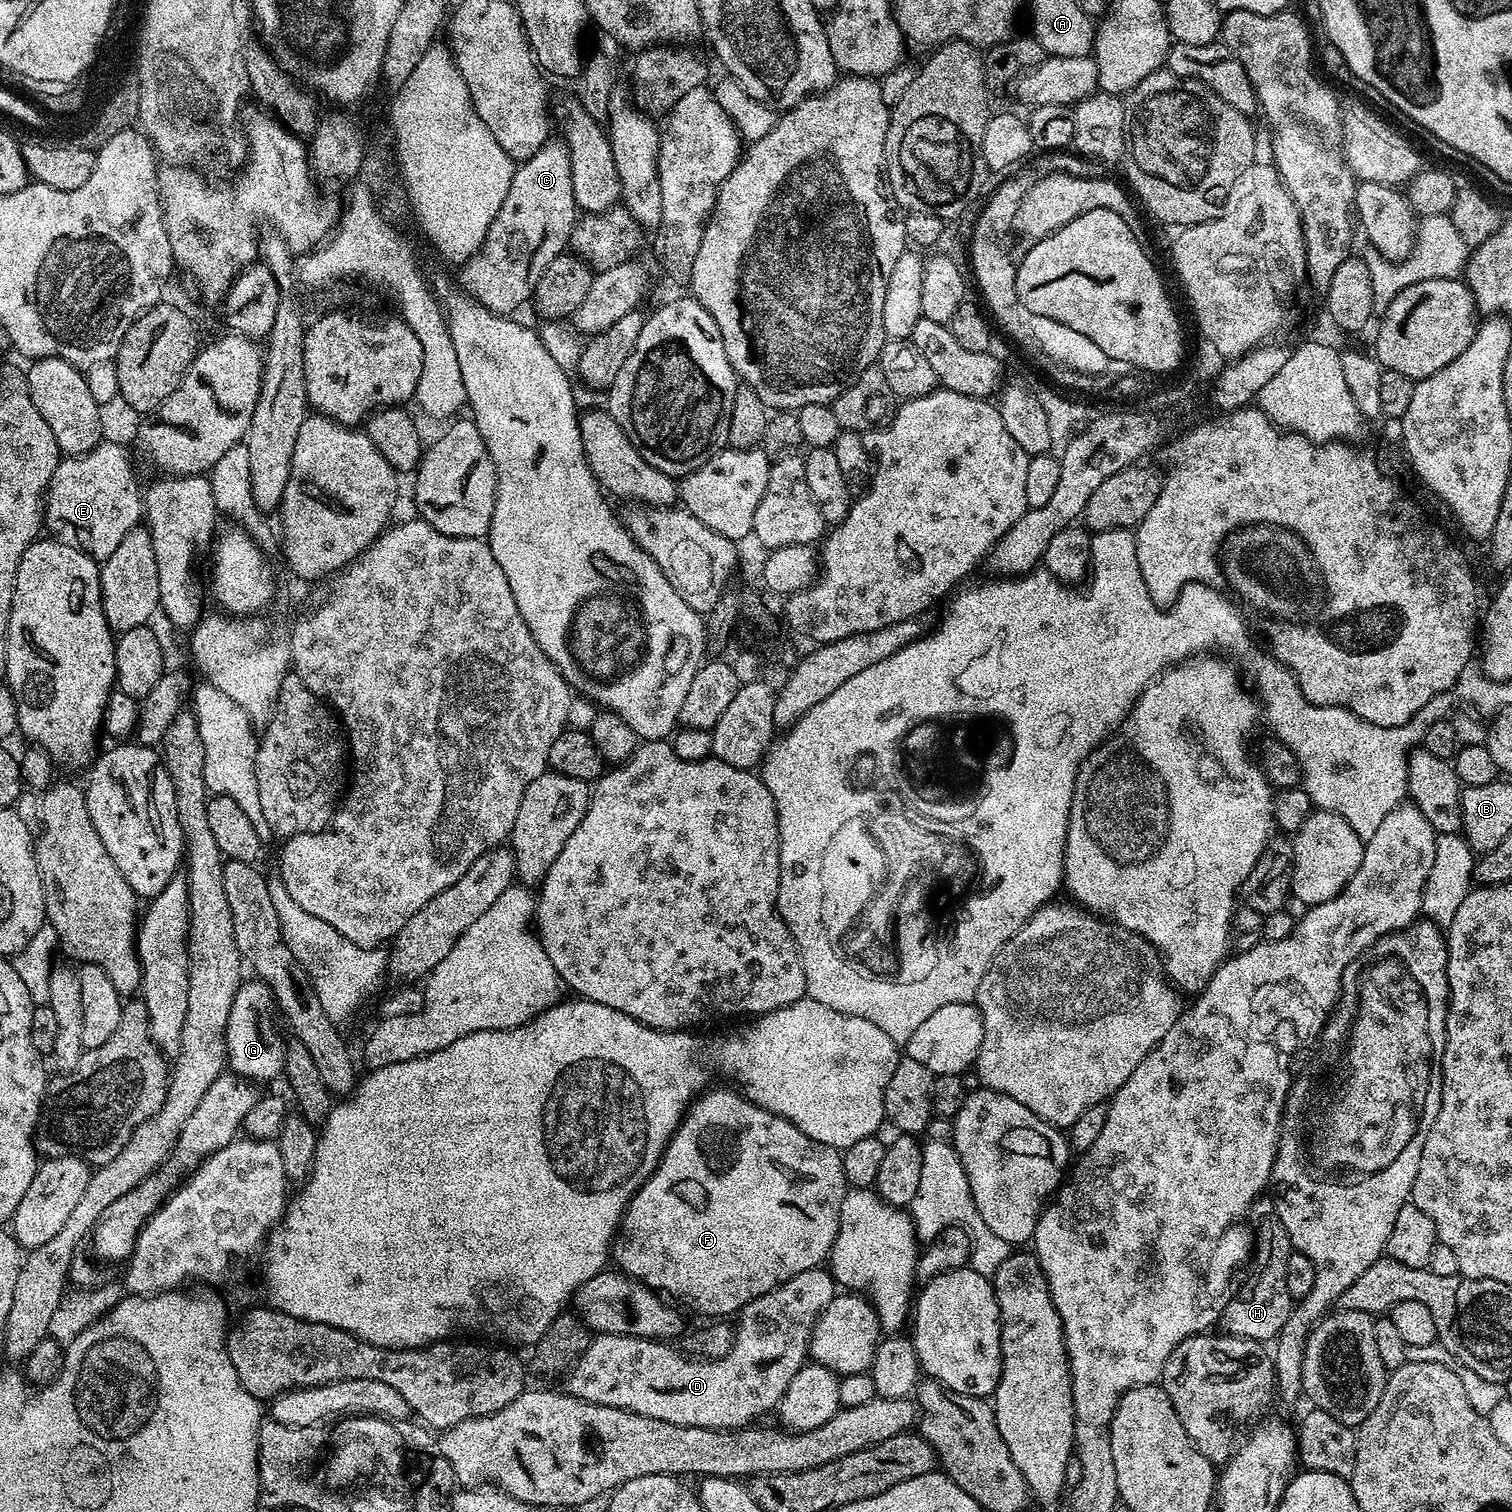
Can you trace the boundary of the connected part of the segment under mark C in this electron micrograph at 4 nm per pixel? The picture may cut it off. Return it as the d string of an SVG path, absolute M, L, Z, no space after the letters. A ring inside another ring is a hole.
M549 138L544 145L538 150L538 154L534 154L528 160L523 161L513 171L510 178L510 190L506 190L506 198L502 198L502 206L498 206L498 214L494 214L494 218L490 222L490 228L486 230L486 238L482 242L482 246L479 250L470 257L469 260L464 261L459 265L458 271L460 271L460 280L458 284L463 291L478 301L486 310L495 312L497 314L512 314L515 308L520 308L528 301L532 299L532 293L536 290L536 283L538 278L542 278L542 270L546 266L550 266L550 262L554 262L554 258L558 258L569 247L572 239L572 228L575 226L578 219L578 209L574 202L574 184L570 182L570 154L568 153L567 146L564 145L563 139Z

